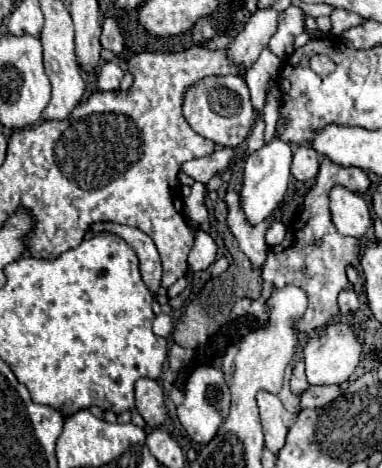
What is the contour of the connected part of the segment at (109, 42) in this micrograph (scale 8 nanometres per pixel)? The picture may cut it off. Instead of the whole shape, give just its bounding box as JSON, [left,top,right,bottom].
[100,18,124,54]

